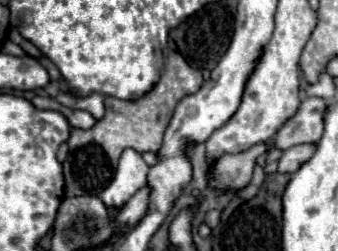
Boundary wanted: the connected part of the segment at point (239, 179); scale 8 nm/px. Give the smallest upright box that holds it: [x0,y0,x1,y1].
[208,143,270,191]

